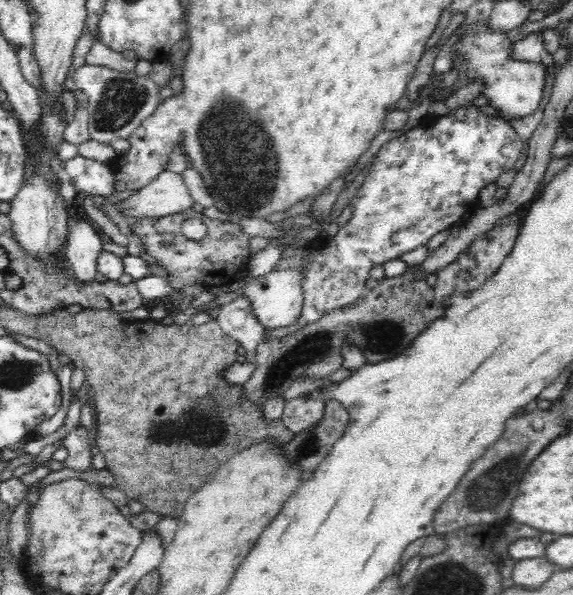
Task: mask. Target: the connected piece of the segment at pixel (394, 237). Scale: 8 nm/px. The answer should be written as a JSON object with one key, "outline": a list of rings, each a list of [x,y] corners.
{"outline":[[[476,105],[459,106],[451,113],[441,116],[433,125],[417,125],[386,142],[375,155],[363,185],[352,199],[351,218],[339,228],[331,241],[332,251],[321,251],[316,239],[309,243],[308,249],[316,254],[304,271],[304,300],[299,319],[287,327],[266,329],[263,331],[263,340],[294,334],[319,321],[326,313],[354,303],[364,295],[365,281],[373,266],[398,258],[402,253],[409,253],[419,245],[425,246],[435,233],[450,228],[470,213],[478,203],[479,191],[489,183],[496,183],[503,172],[515,168],[523,151],[521,142],[521,138],[506,120],[483,114]]]}

